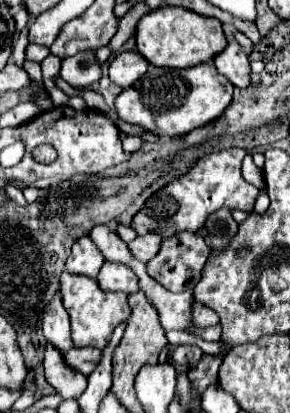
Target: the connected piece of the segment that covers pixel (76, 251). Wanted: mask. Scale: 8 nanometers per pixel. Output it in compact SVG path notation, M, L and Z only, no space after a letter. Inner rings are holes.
M85 235L85 237L79 237L79 241L75 241L71 255L65 263L65 271L73 275L87 275L95 279L103 263L105 263L105 257L97 249L97 245Z

